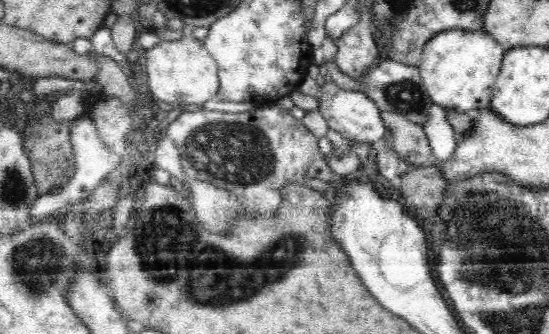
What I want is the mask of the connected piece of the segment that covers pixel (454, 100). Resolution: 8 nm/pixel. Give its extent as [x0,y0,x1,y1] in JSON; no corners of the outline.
[417,30,508,112]

